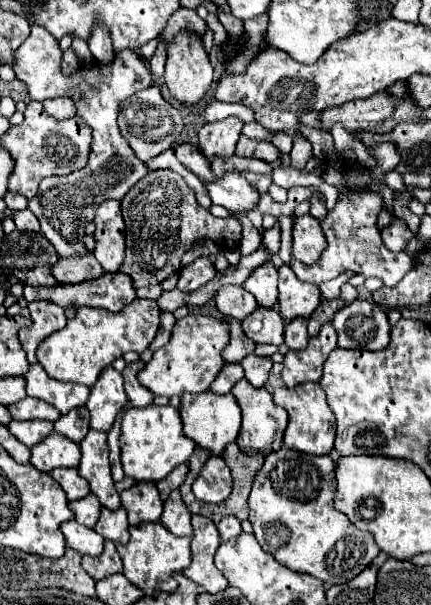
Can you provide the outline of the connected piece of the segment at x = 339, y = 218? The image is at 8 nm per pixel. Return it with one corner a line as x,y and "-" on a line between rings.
344,160
340,162
340,174
342,174
342,186
338,186
338,200
336,206
332,210
328,210
326,218
320,220
320,226
324,230
326,236
326,250
322,252
322,256
318,258
316,264
290,264
290,268
294,270
294,274
302,280
302,282
312,282
312,284
322,284
326,280
332,280
336,276
340,276
342,272
350,270
354,274
362,274
364,278
380,278
386,286
396,286
402,276
406,276
412,268
412,260
408,254
394,254
390,252
382,238
380,238
380,230
376,226
378,214
384,206
382,194
370,190
370,188
356,188
350,184
346,168
350,168
350,164
346,164

